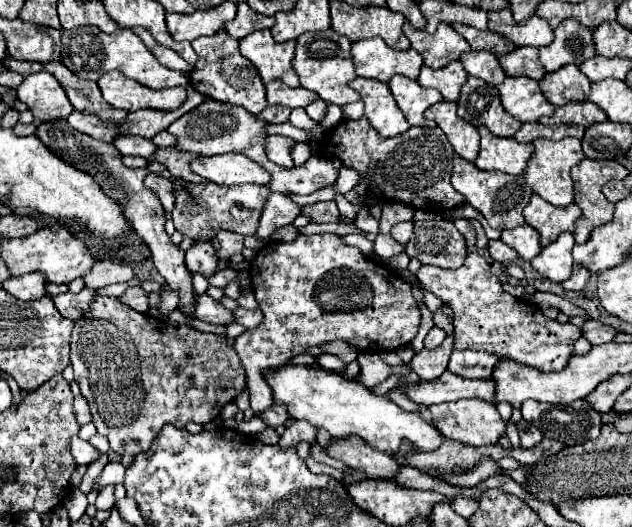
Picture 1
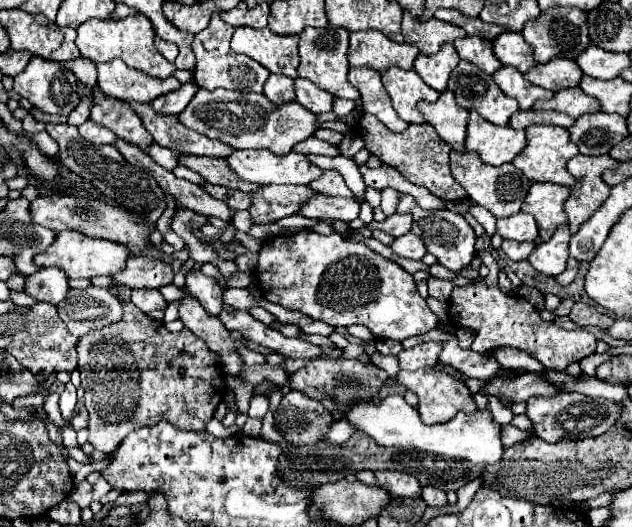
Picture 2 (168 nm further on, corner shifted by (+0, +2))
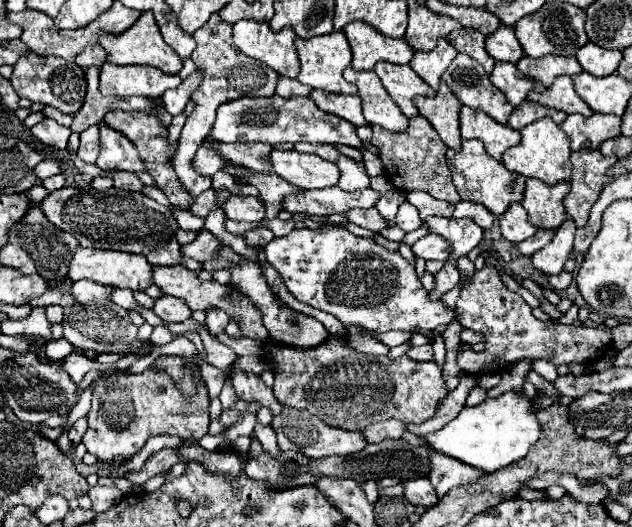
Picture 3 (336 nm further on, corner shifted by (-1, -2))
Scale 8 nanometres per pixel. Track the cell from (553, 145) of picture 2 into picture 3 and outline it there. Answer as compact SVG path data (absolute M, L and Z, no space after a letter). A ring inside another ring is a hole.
M541 118L535 120L533 124L525 126L519 130L521 132L521 142L509 150L505 150L501 164L517 174L523 174L525 178L537 178L543 180L545 184L557 184L561 180L569 180L571 178L571 162L569 162L569 138L561 132L561 128L549 120L549 118Z

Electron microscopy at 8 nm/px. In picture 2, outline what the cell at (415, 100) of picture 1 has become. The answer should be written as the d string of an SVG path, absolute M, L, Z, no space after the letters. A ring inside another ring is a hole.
M388 68L388 72L382 72L382 82L386 92L392 98L394 110L402 120L408 124L424 124L424 116L418 112L416 104L420 100L436 102L438 92L430 88L414 70L400 70L400 68Z

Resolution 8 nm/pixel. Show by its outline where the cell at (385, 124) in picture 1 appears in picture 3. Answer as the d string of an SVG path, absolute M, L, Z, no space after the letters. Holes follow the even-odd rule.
M351 66L343 72L347 82L353 82L359 88L363 100L363 116L371 126L381 126L393 132L405 132L409 118L393 104L393 98L385 92L381 80L373 70L353 70Z

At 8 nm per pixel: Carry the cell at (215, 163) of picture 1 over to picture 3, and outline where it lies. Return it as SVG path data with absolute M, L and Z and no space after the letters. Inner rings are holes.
M273 150L273 172L303 190L337 186L341 176L333 162L315 154L299 154L295 150Z

